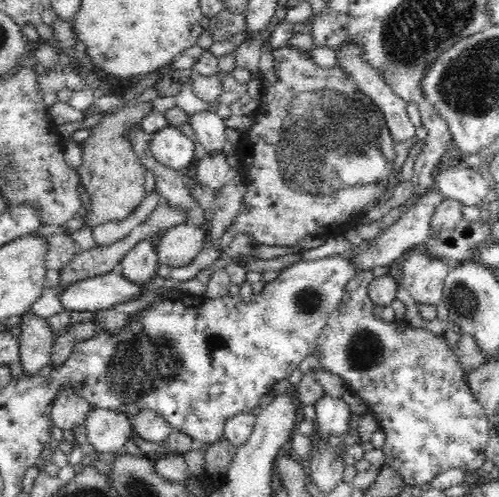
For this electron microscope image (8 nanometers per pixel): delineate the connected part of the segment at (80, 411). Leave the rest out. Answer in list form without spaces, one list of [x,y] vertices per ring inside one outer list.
[[[64,386],[51,407],[51,420],[61,430],[73,431],[75,427],[84,425],[88,411],[92,405],[75,394],[75,390]]]

